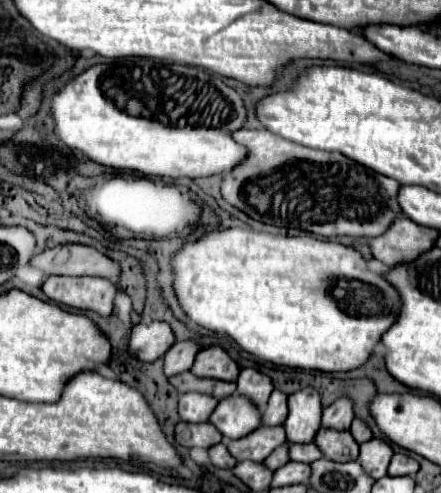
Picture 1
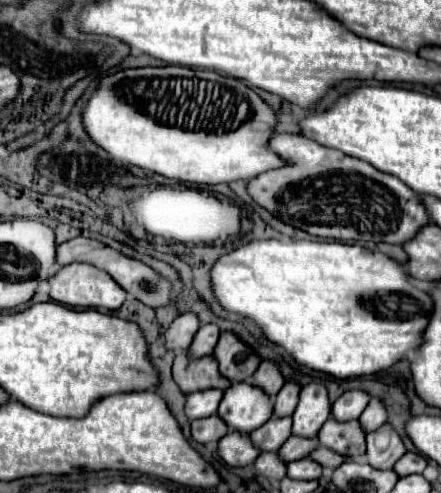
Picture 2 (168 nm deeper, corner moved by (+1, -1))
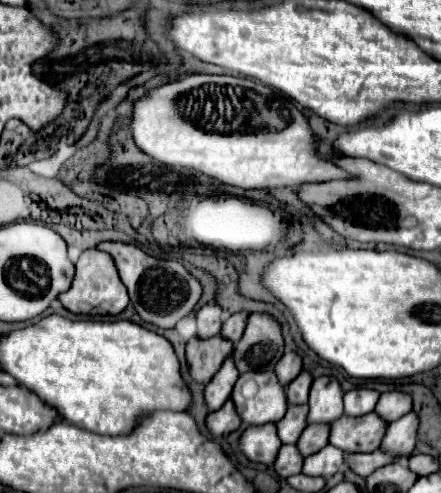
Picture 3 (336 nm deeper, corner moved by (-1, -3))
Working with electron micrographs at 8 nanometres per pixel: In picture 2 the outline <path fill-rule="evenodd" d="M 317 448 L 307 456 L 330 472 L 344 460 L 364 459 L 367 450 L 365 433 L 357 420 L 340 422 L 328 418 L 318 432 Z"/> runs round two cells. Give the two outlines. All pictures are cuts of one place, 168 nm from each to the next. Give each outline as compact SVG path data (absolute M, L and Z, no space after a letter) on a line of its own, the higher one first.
M328 418L318 432L321 446L347 460L364 459L367 450L365 433L357 420L340 422Z
M320 444L307 456L312 459L312 461L320 464L326 472L336 469L336 467L339 467L339 465L346 460L346 458L341 457L340 454L333 453L331 449L321 446Z

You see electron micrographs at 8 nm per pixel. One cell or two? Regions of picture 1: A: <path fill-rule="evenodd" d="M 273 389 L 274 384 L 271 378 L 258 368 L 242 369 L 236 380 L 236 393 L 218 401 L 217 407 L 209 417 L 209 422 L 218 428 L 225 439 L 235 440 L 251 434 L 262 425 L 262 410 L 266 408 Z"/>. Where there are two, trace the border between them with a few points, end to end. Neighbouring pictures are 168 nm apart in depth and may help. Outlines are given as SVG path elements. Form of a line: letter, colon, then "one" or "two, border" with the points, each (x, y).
A: two, border (236, 393), (248, 397), (261, 411)

